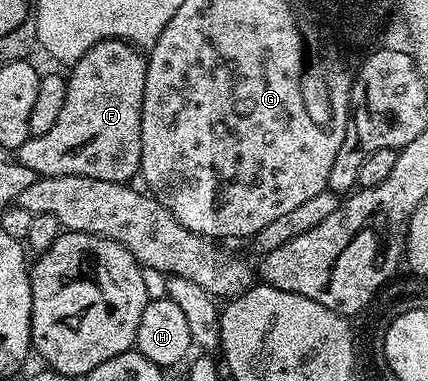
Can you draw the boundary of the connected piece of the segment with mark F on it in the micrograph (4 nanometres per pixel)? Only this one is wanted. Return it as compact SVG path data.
M101 40L92 46L69 69L68 94L60 109L60 118L45 134L31 136L16 150L17 163L28 166L40 178L43 176L83 176L104 178L104 182L125 184L139 175L142 166L142 99L146 81L147 57L133 44L124 40Z

